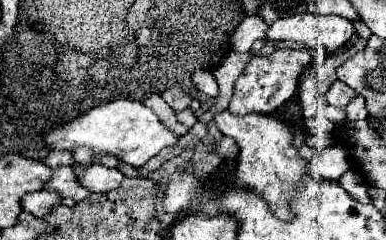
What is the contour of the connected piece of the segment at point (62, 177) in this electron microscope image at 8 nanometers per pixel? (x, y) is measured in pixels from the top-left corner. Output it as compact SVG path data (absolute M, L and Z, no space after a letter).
M71 167L55 169L51 181L45 183L45 189L55 189L63 197L71 197L75 201L81 201L91 193L91 191L87 191L87 187L77 187L77 179L75 179L75 173Z

